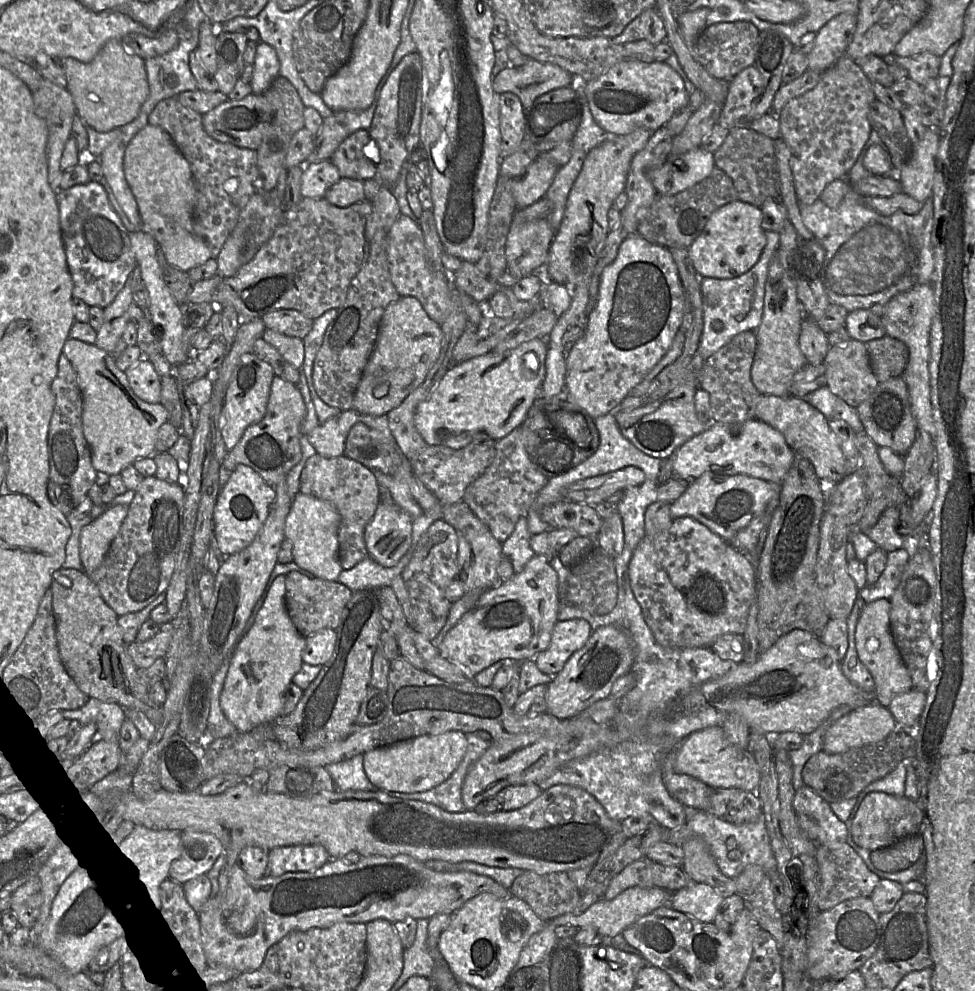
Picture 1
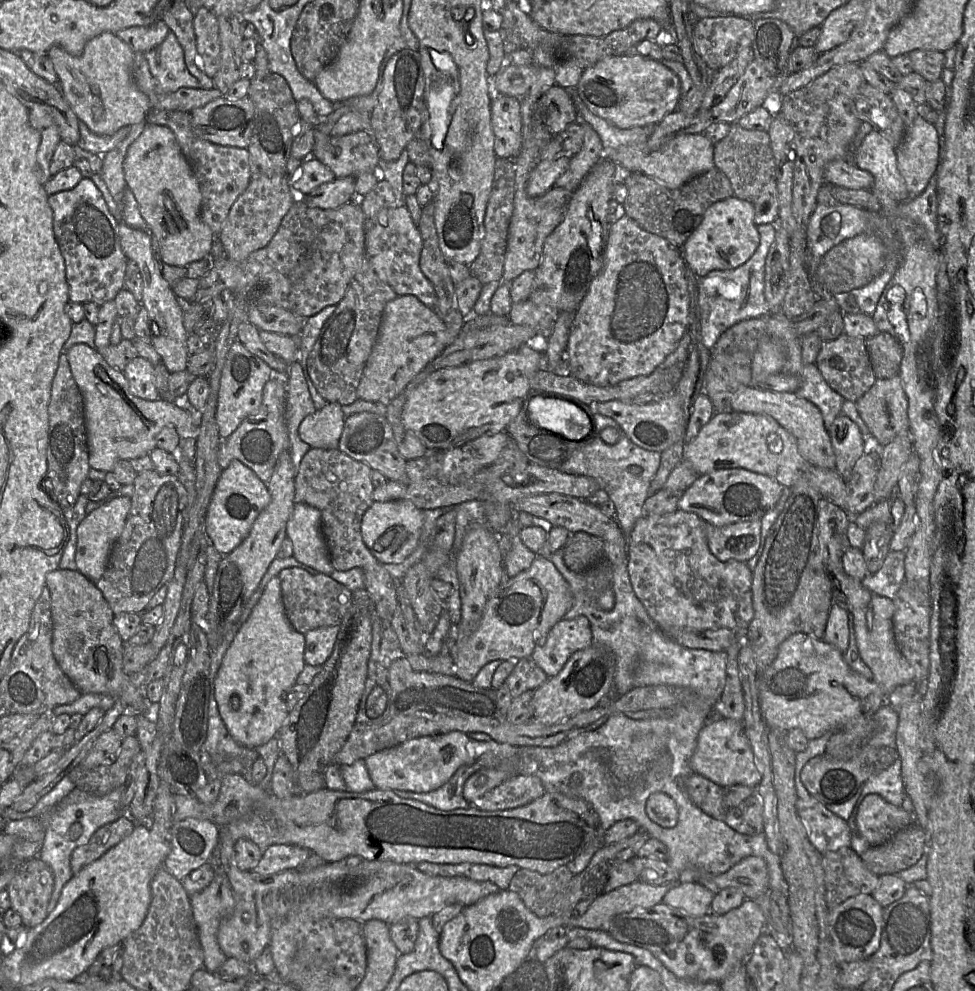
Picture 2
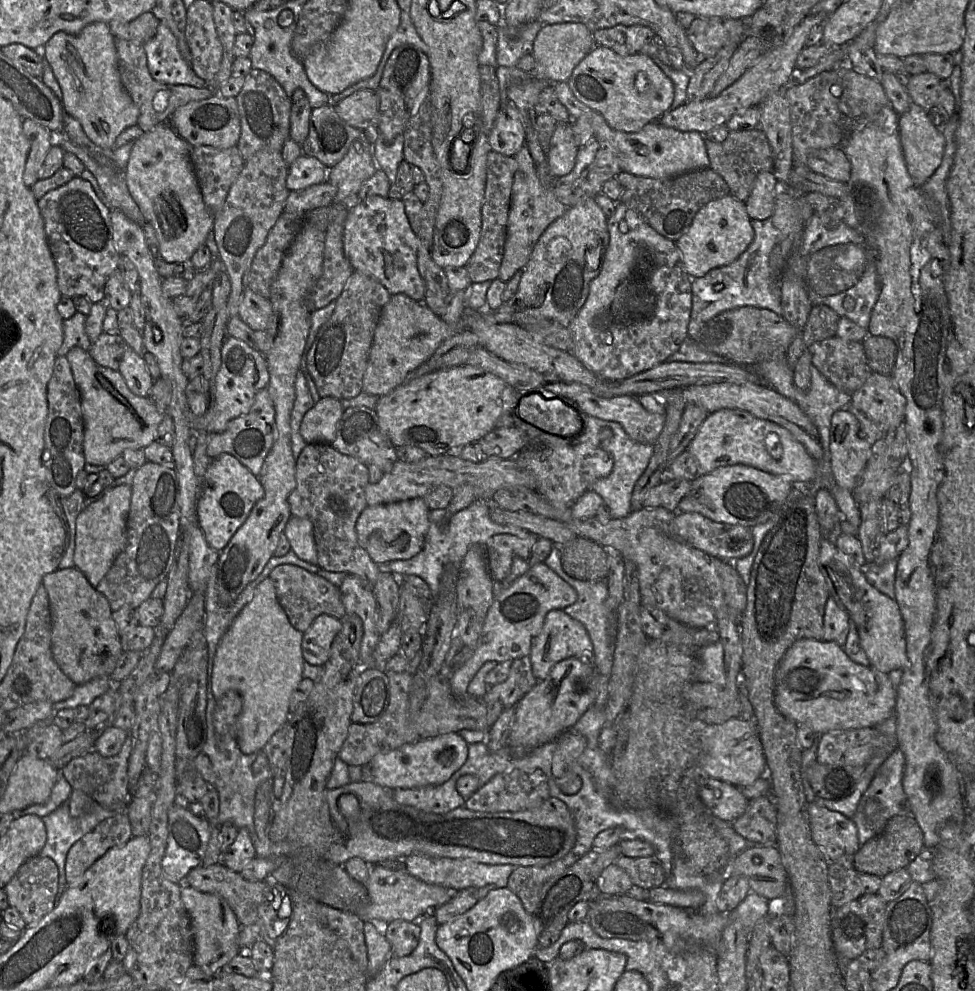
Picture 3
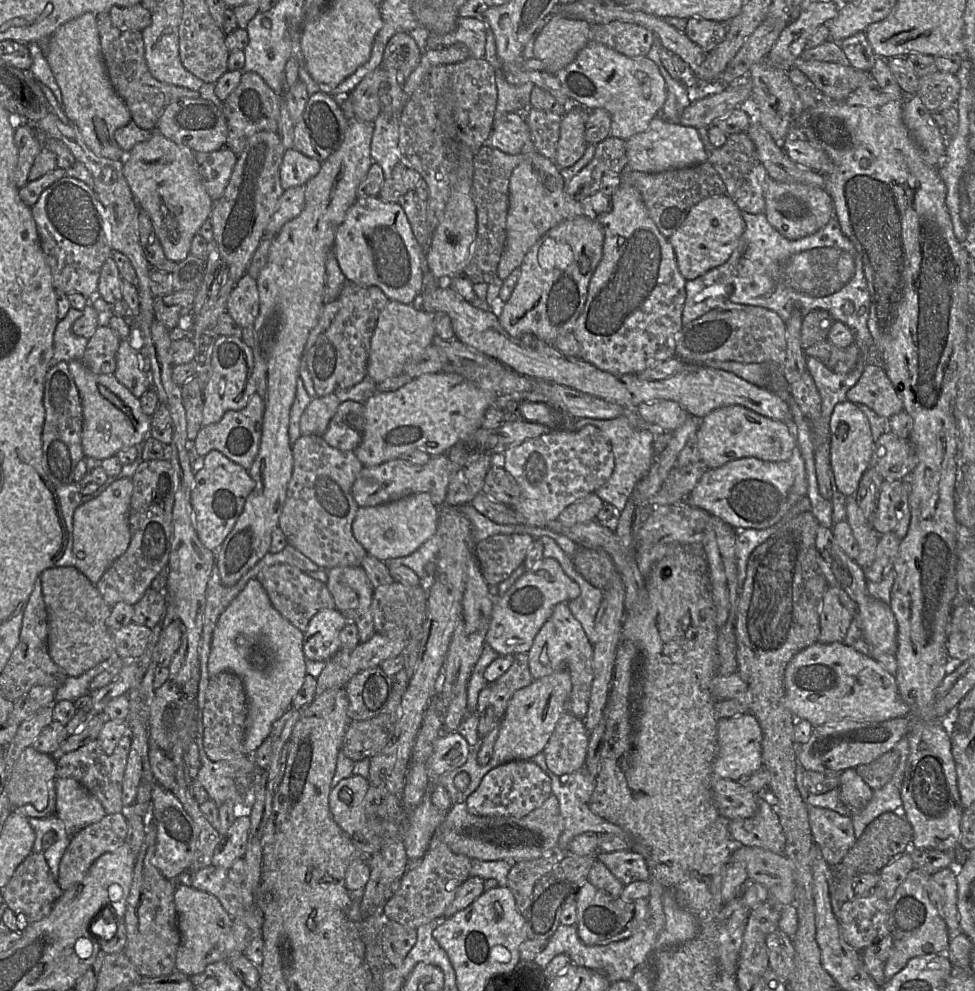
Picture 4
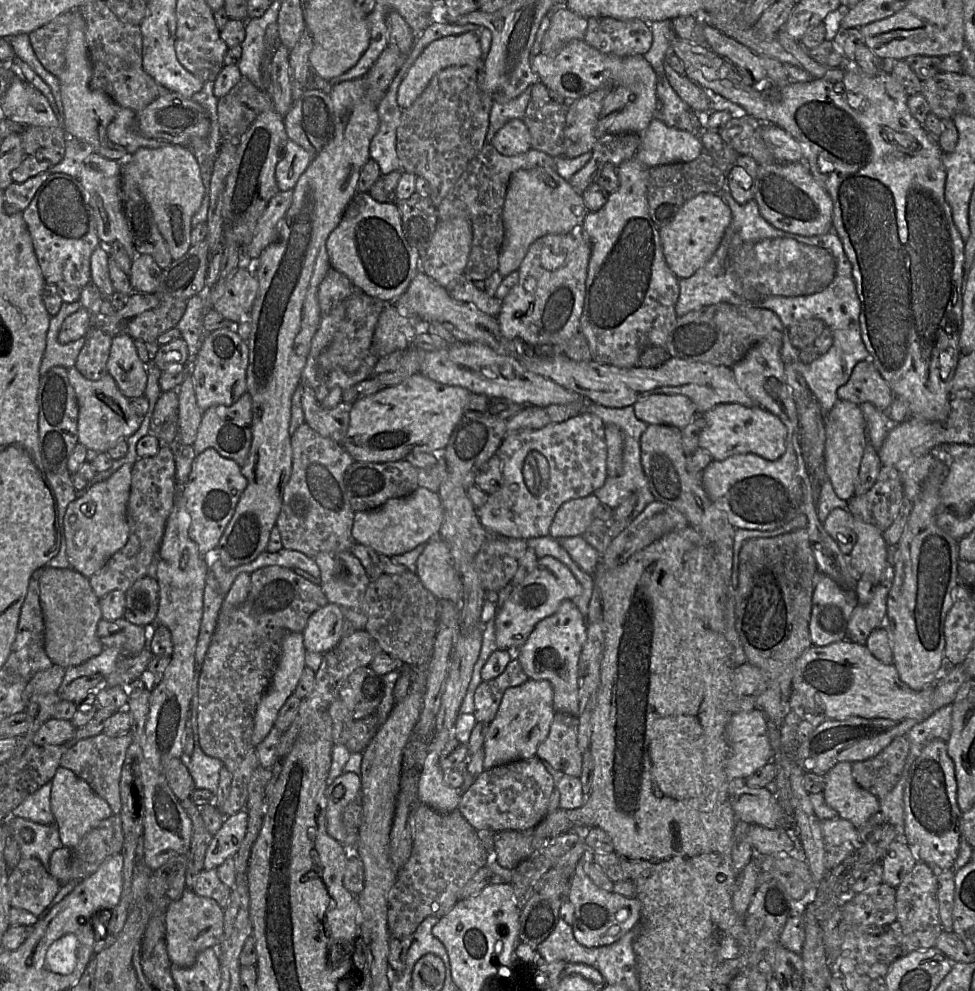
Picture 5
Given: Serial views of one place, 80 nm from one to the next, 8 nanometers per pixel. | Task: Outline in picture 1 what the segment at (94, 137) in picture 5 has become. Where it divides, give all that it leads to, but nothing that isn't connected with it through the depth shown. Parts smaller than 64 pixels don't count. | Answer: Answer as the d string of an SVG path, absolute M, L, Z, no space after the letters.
M120 39L107 41L91 62L84 63L71 57L59 61L65 71L66 88L72 95L77 115L98 132L109 132L133 121L149 96L144 59L127 48Z

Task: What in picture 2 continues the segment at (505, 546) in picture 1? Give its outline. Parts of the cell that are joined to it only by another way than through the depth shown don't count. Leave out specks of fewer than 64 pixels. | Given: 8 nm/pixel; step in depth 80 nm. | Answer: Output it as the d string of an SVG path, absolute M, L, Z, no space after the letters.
M514 514L512 524L510 524L508 530L504 532L509 534L511 541L510 551L504 559L504 570L509 580L527 570L537 557L534 552L523 544L520 538L521 528L522 526L516 519L516 514Z

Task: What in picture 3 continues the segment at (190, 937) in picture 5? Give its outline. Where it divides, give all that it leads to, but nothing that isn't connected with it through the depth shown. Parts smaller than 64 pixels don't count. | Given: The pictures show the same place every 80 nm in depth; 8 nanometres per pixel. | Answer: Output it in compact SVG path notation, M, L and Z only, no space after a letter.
M187 885L181 886L181 899L190 916L194 934L193 964L204 973L215 975L241 951L238 937L242 925L221 896L201 892Z

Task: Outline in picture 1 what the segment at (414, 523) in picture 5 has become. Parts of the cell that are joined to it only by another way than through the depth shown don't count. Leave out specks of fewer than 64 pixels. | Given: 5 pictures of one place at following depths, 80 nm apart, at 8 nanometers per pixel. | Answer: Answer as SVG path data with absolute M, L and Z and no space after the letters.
M379 503L365 528L369 557L384 567L396 566L412 545L413 521L396 504Z

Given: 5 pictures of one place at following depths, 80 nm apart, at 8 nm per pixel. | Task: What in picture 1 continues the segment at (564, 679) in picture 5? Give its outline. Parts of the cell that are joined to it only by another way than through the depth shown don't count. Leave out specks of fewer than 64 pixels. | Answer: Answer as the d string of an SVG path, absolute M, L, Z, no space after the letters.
M584 619L558 621L552 631L549 647L534 658L537 668L556 676L570 657L589 640L593 630Z

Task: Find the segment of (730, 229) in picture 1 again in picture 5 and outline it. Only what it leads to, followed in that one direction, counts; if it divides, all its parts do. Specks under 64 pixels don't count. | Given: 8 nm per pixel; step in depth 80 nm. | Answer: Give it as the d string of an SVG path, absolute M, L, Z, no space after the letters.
M702 193L687 201L674 220L659 229L665 260L679 279L691 277L717 251L732 214L727 203L716 194Z

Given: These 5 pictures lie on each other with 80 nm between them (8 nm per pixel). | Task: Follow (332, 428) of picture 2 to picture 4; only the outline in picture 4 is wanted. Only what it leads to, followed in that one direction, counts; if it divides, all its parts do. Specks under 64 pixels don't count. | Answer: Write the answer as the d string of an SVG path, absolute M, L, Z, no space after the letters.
M335 393L314 398L301 416L302 435L323 436L339 405L340 401Z

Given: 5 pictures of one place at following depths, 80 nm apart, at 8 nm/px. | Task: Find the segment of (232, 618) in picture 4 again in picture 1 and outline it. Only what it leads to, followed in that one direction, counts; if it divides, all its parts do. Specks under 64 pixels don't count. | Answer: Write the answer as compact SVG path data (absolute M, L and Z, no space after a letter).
M280 575L273 581L253 626L238 643L221 691L221 709L238 732L248 733L258 726L272 725L280 717L282 694L301 669L305 647L306 637L296 629L287 612L286 576Z

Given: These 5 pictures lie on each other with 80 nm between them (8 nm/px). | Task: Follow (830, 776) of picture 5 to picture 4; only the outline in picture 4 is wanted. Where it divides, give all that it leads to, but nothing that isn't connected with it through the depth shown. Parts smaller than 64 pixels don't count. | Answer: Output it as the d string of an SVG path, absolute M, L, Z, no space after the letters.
M854 768L840 773L838 787L841 801L848 807L850 813L862 810L872 798L872 789L858 776Z

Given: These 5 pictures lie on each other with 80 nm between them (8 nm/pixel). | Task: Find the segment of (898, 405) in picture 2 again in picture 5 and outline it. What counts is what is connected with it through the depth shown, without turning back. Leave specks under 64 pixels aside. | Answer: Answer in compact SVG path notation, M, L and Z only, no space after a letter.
M863 360L855 365L847 383L838 388L837 397L858 405L870 402L886 411L896 396L872 361Z

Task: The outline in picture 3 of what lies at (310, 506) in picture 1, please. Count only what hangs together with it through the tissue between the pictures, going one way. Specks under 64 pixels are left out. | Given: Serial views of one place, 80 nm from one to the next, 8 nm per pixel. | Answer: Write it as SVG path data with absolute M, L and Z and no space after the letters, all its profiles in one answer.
M292 516L285 527L284 534L290 542L291 549L300 559L318 565L313 524L309 519Z

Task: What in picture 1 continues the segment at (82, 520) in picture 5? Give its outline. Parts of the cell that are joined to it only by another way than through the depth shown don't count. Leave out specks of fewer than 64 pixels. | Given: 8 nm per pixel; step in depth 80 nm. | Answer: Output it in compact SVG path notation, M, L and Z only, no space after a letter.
M116 505L83 528L80 537L80 557L84 572L97 570L127 517L129 506Z

